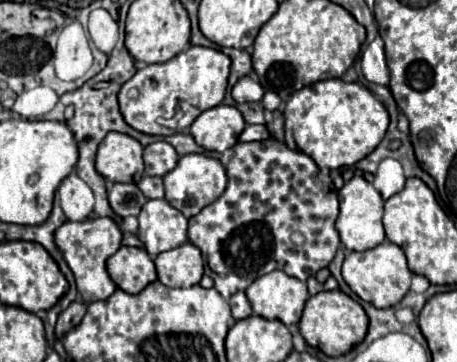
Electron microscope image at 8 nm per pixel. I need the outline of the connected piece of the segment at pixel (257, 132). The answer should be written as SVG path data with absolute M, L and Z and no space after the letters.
M263 124L263 126L245 126L245 130L239 134L239 142L261 142L261 140L269 140L271 138L271 132L269 128Z

